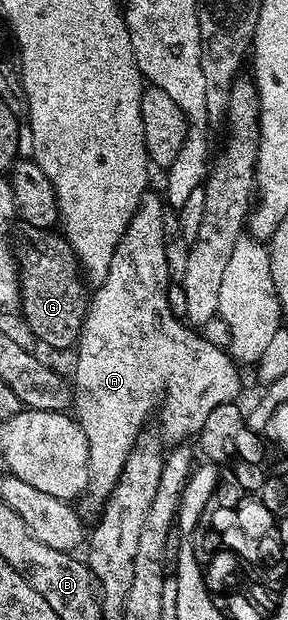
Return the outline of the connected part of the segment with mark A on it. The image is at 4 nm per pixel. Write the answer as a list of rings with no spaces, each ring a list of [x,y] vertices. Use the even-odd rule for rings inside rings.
[[[152,193],[144,194],[139,207],[133,213],[117,249],[113,261],[109,261],[109,273],[105,281],[94,288],[87,305],[87,316],[75,355],[75,381],[73,379],[73,407],[79,410],[77,422],[85,433],[89,445],[89,481],[86,494],[96,505],[111,496],[111,490],[123,472],[125,461],[135,447],[140,433],[148,426],[147,418],[159,407],[159,419],[163,422],[161,435],[164,440],[183,441],[186,435],[198,436],[209,413],[217,405],[234,403],[239,395],[239,371],[234,359],[222,346],[210,343],[196,328],[182,318],[173,315],[167,300],[169,276],[165,257],[165,203]]]

